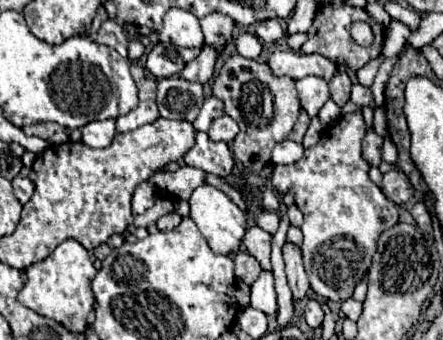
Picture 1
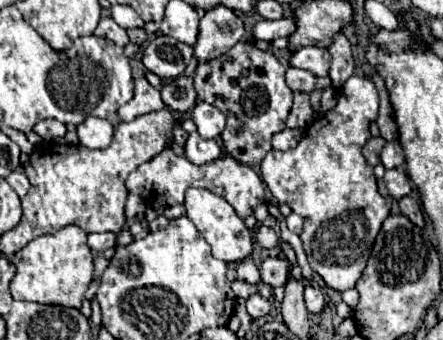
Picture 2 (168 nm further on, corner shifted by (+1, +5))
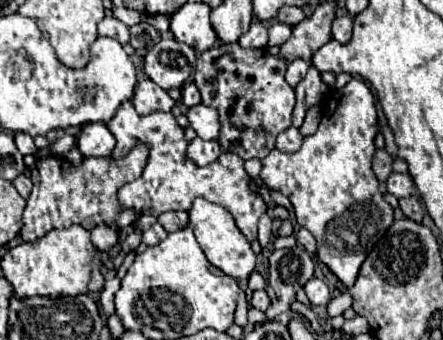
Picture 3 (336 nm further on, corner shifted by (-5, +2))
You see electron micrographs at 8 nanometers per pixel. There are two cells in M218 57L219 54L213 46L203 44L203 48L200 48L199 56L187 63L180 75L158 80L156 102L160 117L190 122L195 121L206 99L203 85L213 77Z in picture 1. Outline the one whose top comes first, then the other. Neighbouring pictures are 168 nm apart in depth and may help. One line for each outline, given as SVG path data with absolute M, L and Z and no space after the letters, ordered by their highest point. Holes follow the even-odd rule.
M203 44L199 56L185 65L180 76L187 81L205 85L215 73L215 63L219 57L218 52L211 45Z
M180 75L158 80L156 102L164 119L195 121L205 99L201 83L187 81Z

